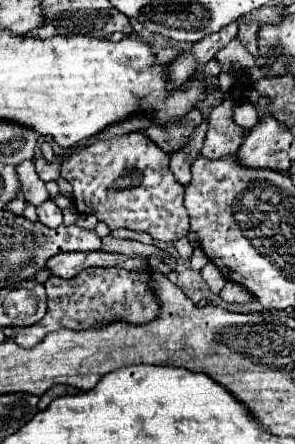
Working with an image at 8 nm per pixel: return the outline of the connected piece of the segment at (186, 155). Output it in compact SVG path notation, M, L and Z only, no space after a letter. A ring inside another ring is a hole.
M203 121L195 129L191 141L187 141L187 145L183 145L183 149L179 149L171 155L171 171L183 187L187 187L191 183L191 163L201 155L205 133L207 133L207 121Z

